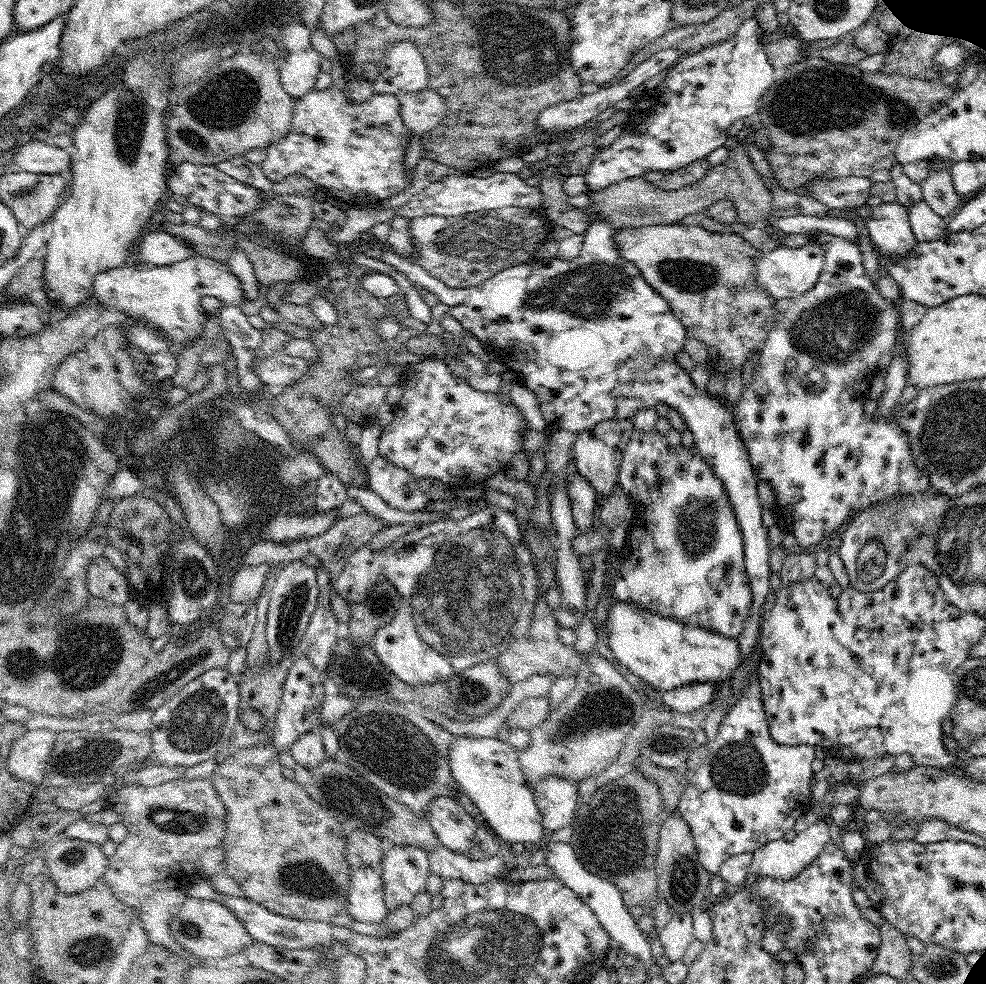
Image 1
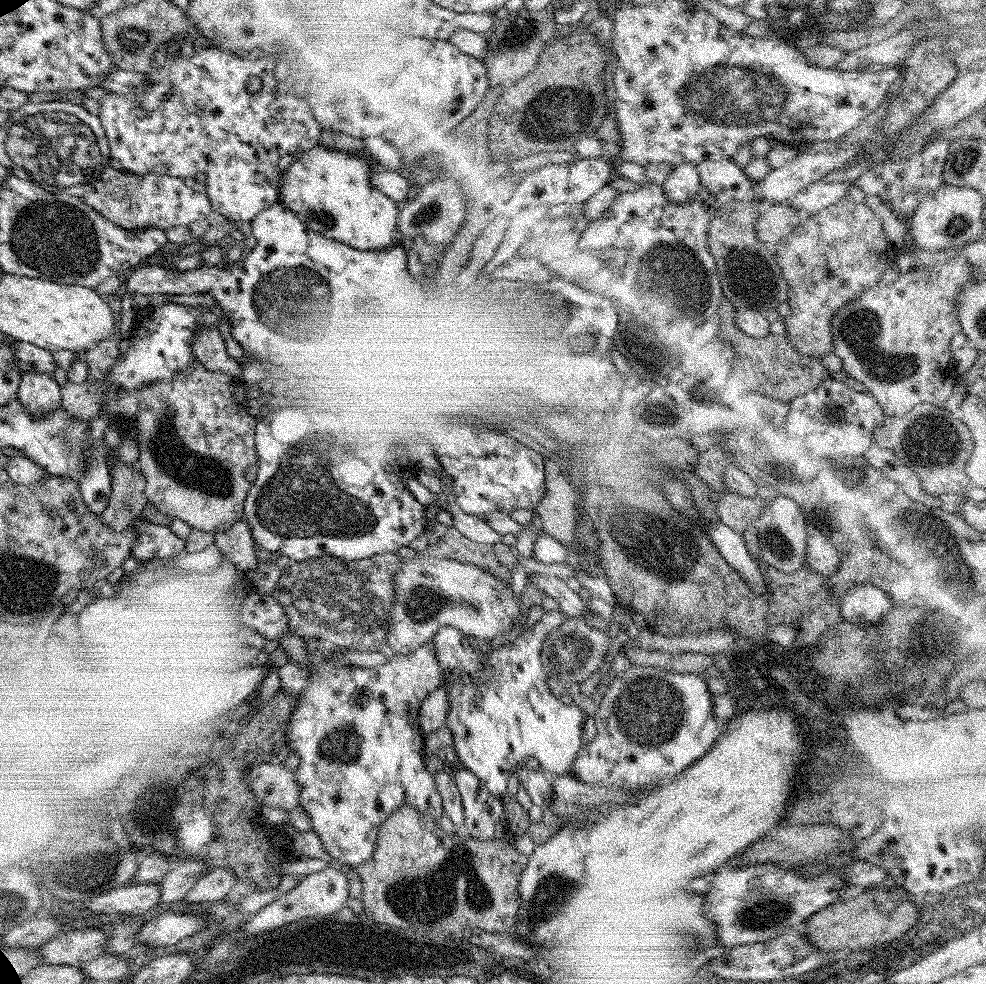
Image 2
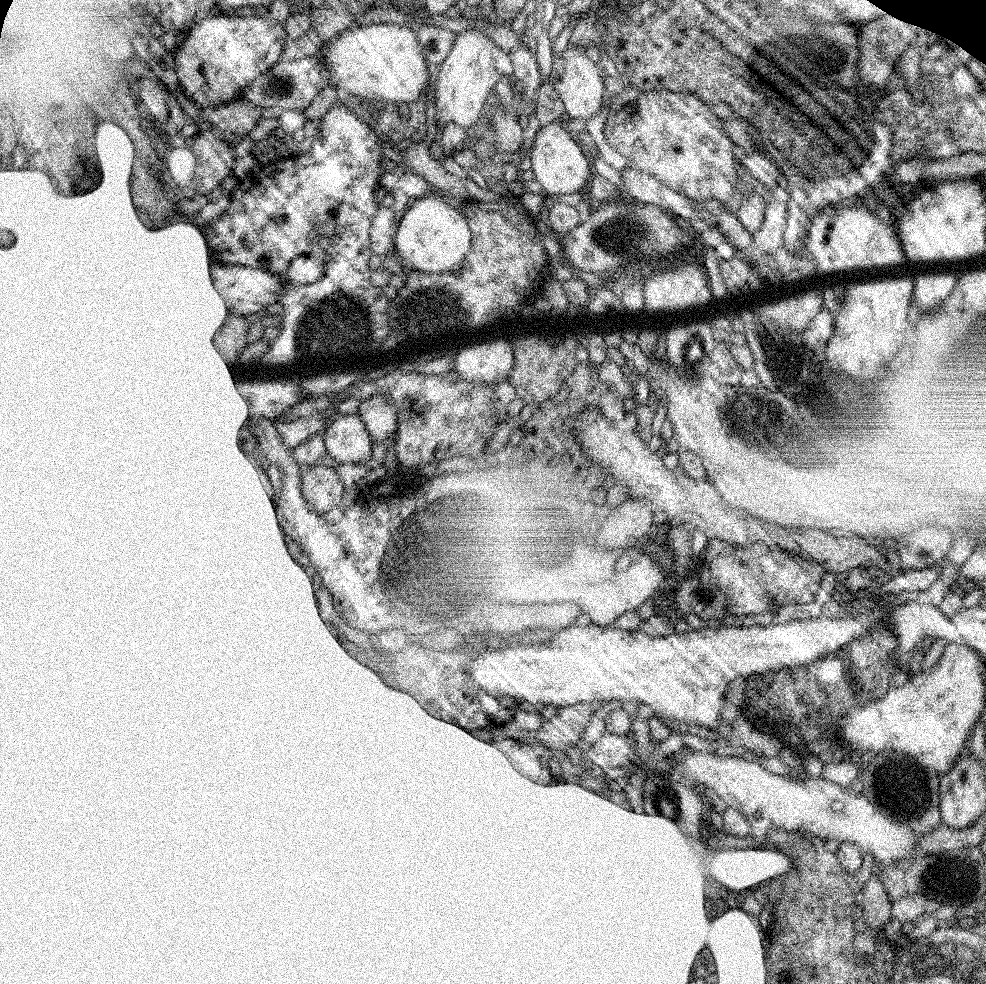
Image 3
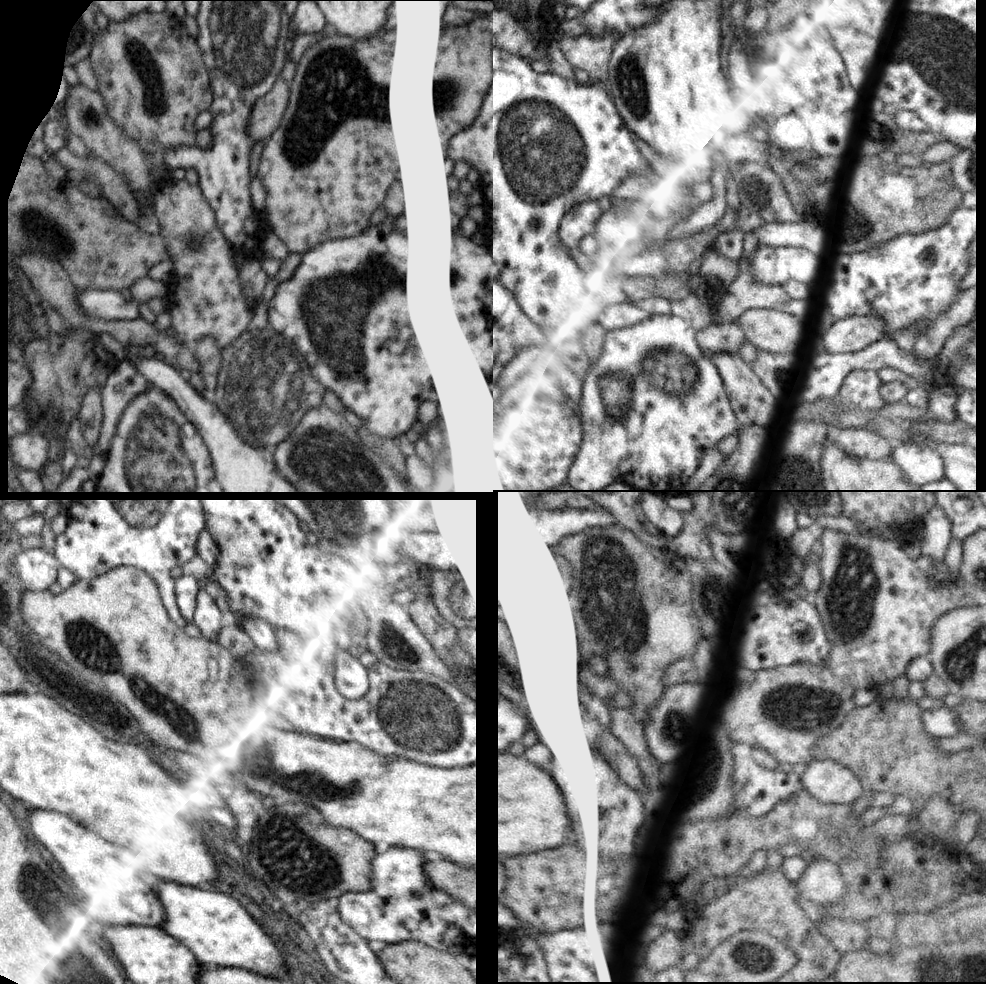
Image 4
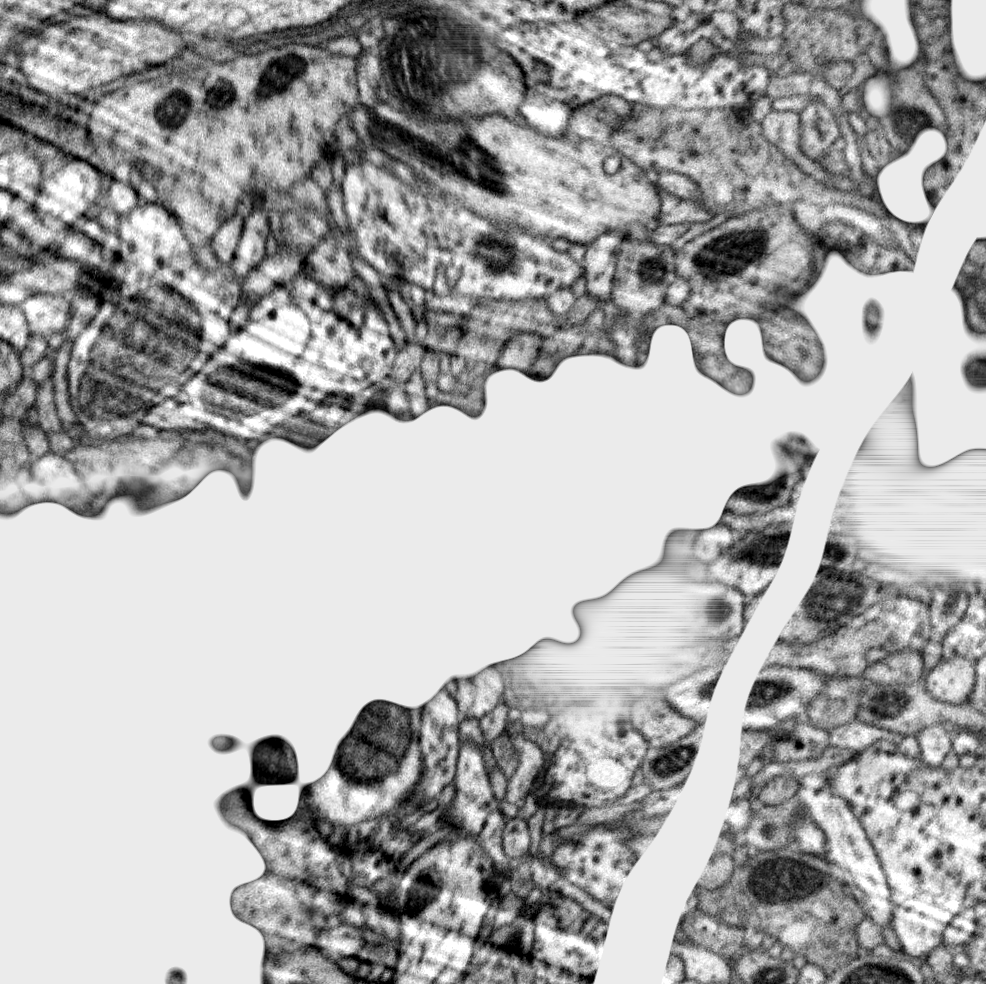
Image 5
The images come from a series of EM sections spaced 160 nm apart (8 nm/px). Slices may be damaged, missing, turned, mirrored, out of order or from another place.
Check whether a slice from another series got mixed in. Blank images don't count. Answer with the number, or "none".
3

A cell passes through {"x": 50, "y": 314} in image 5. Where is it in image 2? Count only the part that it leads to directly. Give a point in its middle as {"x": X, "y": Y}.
{"x": 181, "y": 877}

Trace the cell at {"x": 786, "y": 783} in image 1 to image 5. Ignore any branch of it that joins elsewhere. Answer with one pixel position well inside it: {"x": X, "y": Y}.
{"x": 567, "y": 944}

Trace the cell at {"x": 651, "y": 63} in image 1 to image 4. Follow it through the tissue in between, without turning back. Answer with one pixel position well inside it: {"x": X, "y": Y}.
{"x": 267, "y": 568}

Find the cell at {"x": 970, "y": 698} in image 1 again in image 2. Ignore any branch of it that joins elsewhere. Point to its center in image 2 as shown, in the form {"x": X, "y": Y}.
{"x": 131, "y": 34}

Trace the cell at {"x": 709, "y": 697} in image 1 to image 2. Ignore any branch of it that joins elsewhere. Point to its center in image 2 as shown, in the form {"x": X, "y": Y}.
{"x": 390, "y": 182}

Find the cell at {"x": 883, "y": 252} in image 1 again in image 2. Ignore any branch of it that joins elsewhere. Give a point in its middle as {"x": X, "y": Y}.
{"x": 39, "y": 391}

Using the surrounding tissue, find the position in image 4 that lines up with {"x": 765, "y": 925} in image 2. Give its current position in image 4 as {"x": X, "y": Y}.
{"x": 351, "y": 913}

